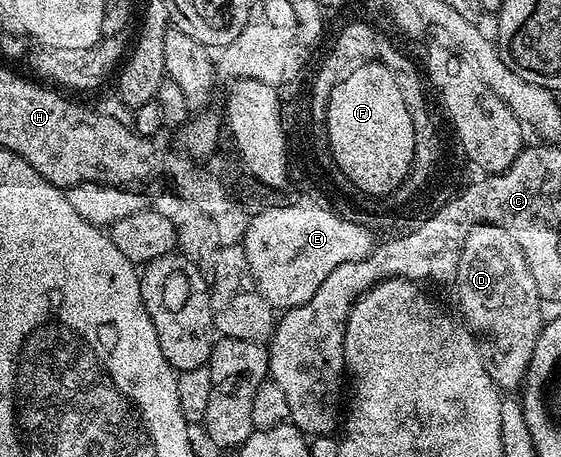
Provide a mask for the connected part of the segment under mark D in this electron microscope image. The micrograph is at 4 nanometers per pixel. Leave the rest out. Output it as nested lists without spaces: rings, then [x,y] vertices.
[[[497,224],[472,228],[461,248],[455,287],[462,321],[477,339],[491,380],[505,392],[520,389],[545,321],[535,276],[512,233]]]

